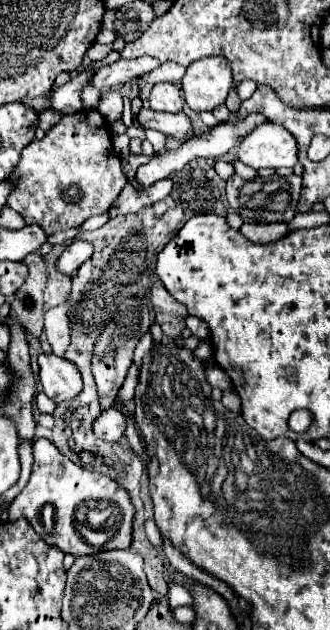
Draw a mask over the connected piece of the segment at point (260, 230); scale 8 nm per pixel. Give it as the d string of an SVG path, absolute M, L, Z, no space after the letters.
M243 223L239 231L251 241L251 243L269 243L285 237L289 233L289 227L285 223Z

